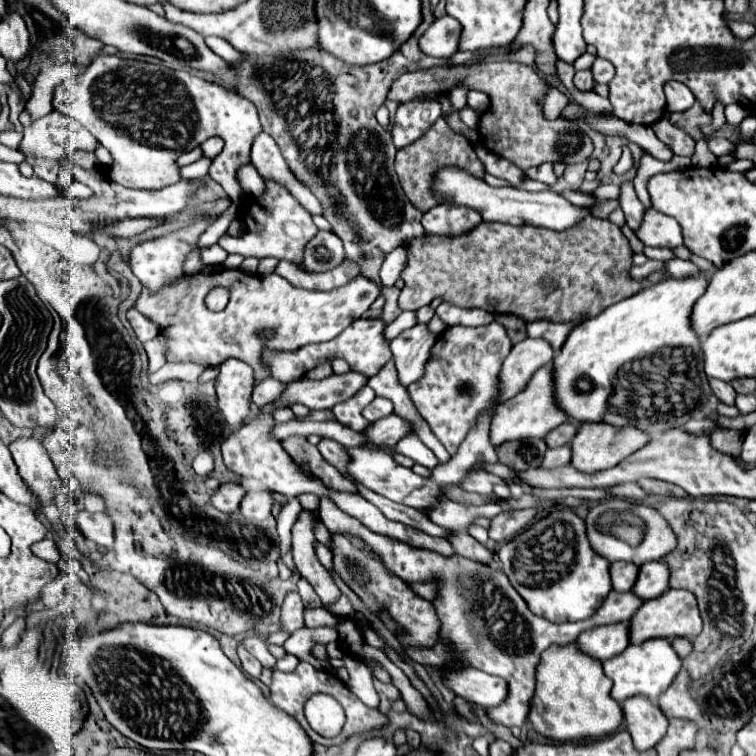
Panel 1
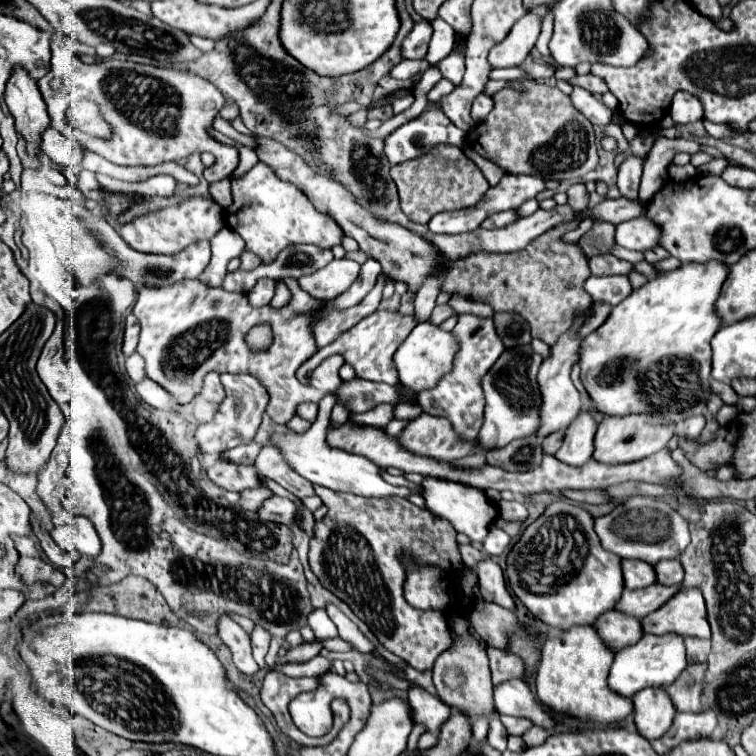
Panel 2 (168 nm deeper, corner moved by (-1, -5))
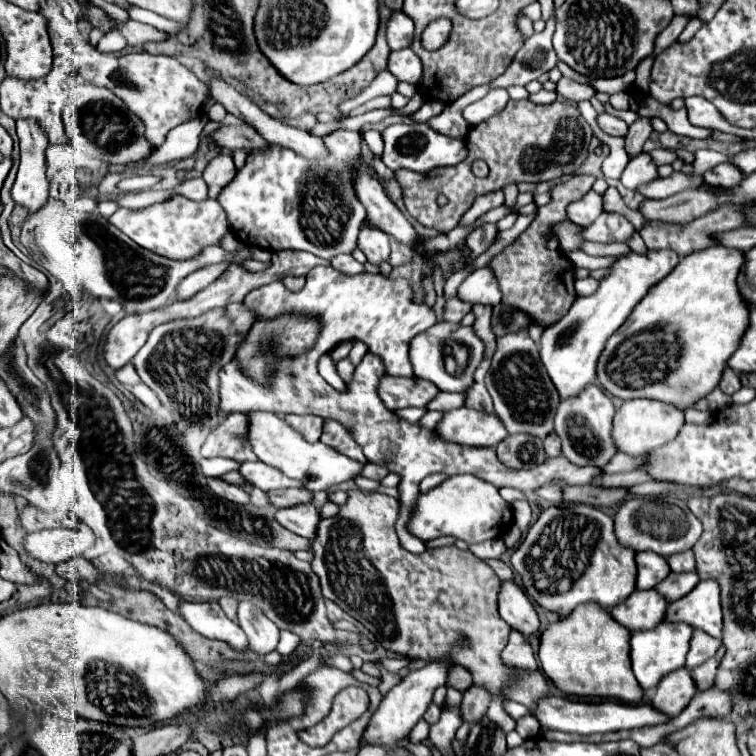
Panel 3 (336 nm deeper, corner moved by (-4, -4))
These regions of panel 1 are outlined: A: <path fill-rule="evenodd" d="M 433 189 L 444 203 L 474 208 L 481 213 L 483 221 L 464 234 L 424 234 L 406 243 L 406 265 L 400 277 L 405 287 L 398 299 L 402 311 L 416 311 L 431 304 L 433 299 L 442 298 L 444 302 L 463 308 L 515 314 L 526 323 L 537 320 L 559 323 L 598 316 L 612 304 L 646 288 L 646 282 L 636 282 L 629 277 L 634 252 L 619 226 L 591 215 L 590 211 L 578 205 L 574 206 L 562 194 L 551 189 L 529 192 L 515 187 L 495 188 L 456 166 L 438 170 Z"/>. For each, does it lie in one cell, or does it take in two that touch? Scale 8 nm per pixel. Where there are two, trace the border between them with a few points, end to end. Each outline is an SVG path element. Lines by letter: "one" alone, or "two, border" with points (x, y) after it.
A: two, border (590, 215), (560, 230), (528, 224), (512, 225), (500, 221), (483, 221)

